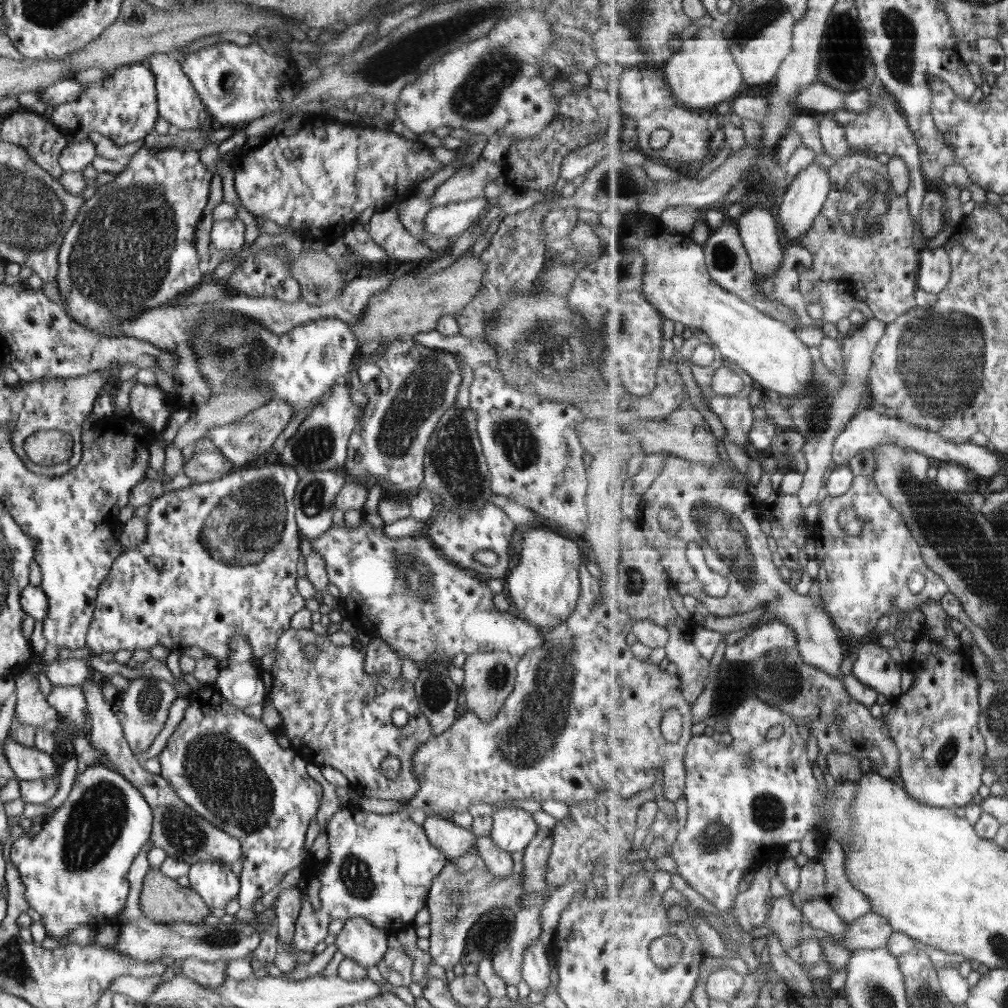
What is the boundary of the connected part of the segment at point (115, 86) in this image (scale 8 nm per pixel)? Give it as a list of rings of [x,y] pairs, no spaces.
[[[140,63],[108,71],[106,80],[89,82],[78,99],[54,107],[50,121],[60,130],[69,133],[100,132],[118,146],[144,140],[159,116],[154,73]]]

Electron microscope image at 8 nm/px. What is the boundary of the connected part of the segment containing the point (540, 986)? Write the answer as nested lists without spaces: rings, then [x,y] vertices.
[[[534,939],[534,943],[524,949],[524,961],[521,964],[521,980],[532,992],[542,991],[544,996],[547,994],[551,984],[549,964],[545,945],[539,939]]]

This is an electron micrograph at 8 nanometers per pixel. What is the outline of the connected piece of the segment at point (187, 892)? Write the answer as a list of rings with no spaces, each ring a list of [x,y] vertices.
[[[150,866],[149,871],[143,880],[139,903],[143,916],[156,921],[157,923],[177,923],[178,921],[198,923],[204,922],[204,918],[210,915],[210,908],[208,908],[208,905],[203,901],[203,897],[201,897],[194,889],[182,886],[177,879],[164,875],[160,870],[160,867]]]

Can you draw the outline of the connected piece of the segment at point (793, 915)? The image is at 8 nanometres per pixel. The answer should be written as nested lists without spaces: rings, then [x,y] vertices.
[[[783,894],[777,898],[769,920],[770,928],[780,932],[780,938],[788,950],[804,942],[804,920],[808,919],[803,909],[800,910],[792,896]]]

